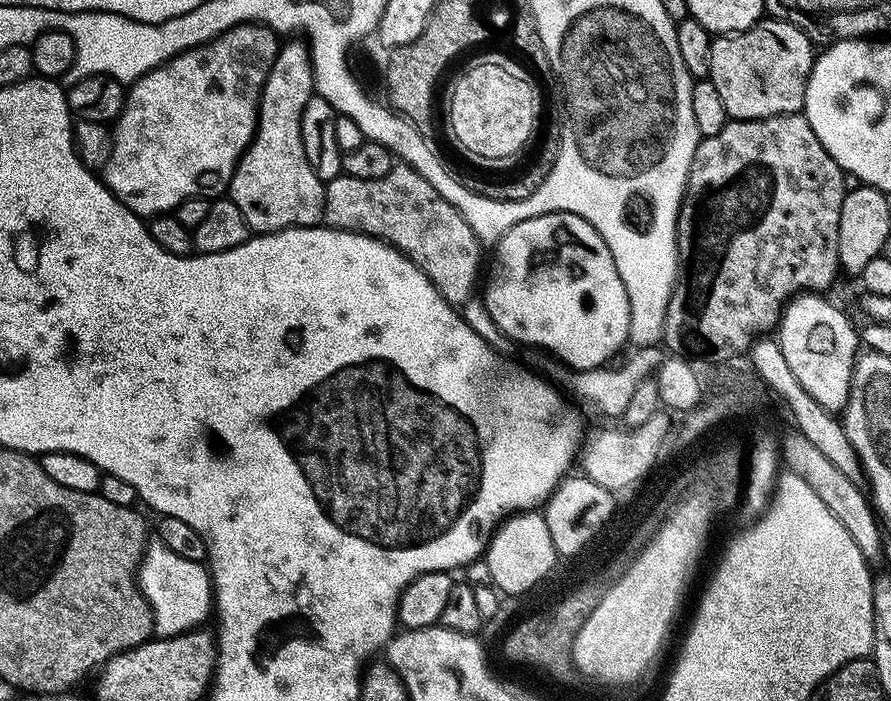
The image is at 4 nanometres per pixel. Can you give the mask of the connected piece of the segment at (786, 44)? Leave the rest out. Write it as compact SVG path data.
M765 18L748 32L733 34L730 36L722 36L712 41L712 61L710 62L710 79L714 86L718 86L718 95L722 97L722 102L726 105L729 117L733 121L738 120L769 120L775 116L795 116L803 113L804 103L806 102L806 90L810 82L810 74L813 66L816 65L816 57L818 48L815 48L813 37L802 31L798 26L794 26L785 20L774 20Z

